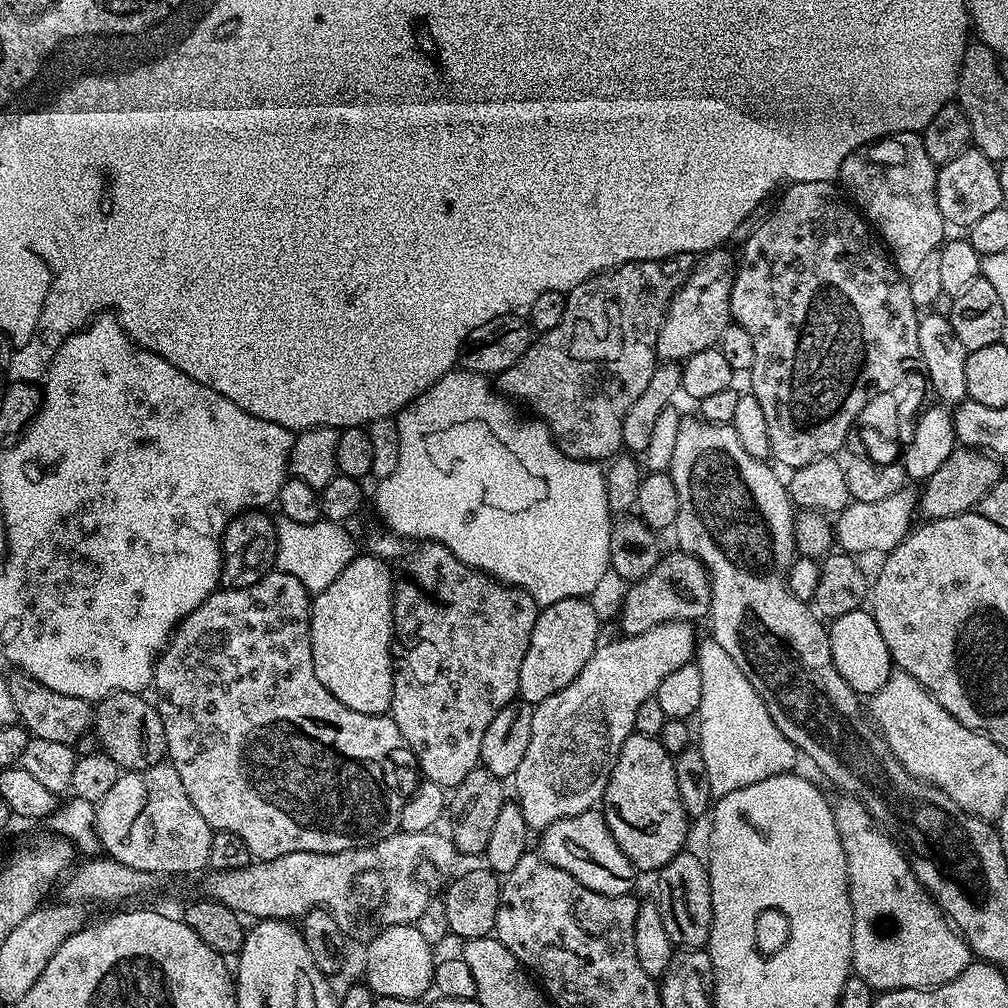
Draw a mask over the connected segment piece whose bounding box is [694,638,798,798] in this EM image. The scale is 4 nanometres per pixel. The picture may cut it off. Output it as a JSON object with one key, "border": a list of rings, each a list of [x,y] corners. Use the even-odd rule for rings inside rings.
{"border":[[[711,638],[701,639],[694,662],[702,674],[702,702],[698,713],[698,747],[702,762],[706,762],[706,778],[710,778],[713,797],[719,798],[742,786],[754,786],[766,778],[774,778],[797,766],[795,746],[774,726],[764,699],[750,686],[750,678],[738,670],[734,658]]]}

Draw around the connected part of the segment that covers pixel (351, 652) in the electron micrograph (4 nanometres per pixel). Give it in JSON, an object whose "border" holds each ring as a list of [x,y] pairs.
{"border":[[[360,554],[312,600],[312,657],[318,682],[350,710],[383,716],[392,706],[394,575],[378,556]]]}

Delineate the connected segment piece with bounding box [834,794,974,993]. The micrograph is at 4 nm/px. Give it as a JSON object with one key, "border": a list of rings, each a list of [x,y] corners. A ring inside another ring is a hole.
{"border":[[[844,794],[839,798],[834,811],[848,863],[855,975],[861,976],[877,993],[899,988],[937,988],[958,978],[974,960],[964,937],[912,873],[905,849],[878,827],[855,796]]]}

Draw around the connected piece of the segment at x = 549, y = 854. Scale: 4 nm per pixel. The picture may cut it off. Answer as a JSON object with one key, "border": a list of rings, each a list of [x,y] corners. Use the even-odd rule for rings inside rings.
{"border":[[[593,810],[562,818],[543,829],[539,836],[538,851],[542,859],[550,862],[550,866],[558,866],[558,870],[566,870],[566,874],[582,882],[582,886],[607,896],[626,896],[633,891],[638,870],[630,858],[622,854],[618,842],[614,842],[614,834],[610,834],[606,826],[603,811]]]}

